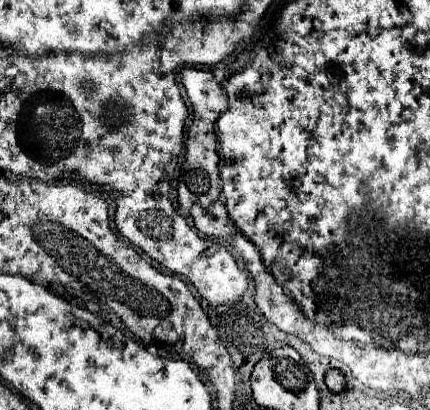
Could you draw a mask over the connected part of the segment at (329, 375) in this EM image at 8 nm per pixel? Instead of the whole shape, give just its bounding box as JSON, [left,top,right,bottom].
[326,370,346,392]

